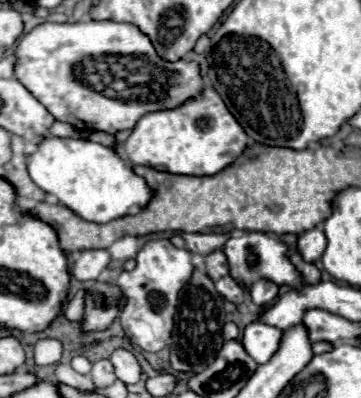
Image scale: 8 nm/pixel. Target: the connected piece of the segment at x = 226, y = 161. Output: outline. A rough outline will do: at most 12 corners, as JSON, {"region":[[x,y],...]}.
{"region":[[212,87],[144,115],[126,157],[216,175],[248,137]]}

